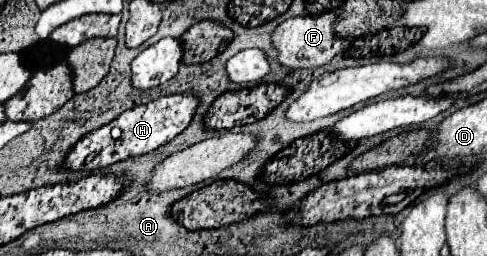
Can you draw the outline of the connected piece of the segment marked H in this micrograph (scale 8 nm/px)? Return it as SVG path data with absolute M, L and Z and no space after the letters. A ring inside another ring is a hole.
M178 93L178 95L166 95L166 97L158 97L156 101L150 101L146 105L138 105L134 109L128 109L124 111L118 119L114 119L112 123L92 131L88 137L80 139L76 143L76 147L68 153L66 157L66 167L70 169L84 169L88 165L88 169L102 169L102 167L108 167L116 161L122 161L126 157L132 157L132 155L144 155L144 153L150 153L162 145L166 145L168 141L172 141L176 135L180 135L192 121L196 109L200 105L200 99L192 93ZM112 127L120 127L122 129L122 139L120 141L114 141L110 137L110 131ZM96 151L96 157L92 161L88 161L86 157L90 153Z

